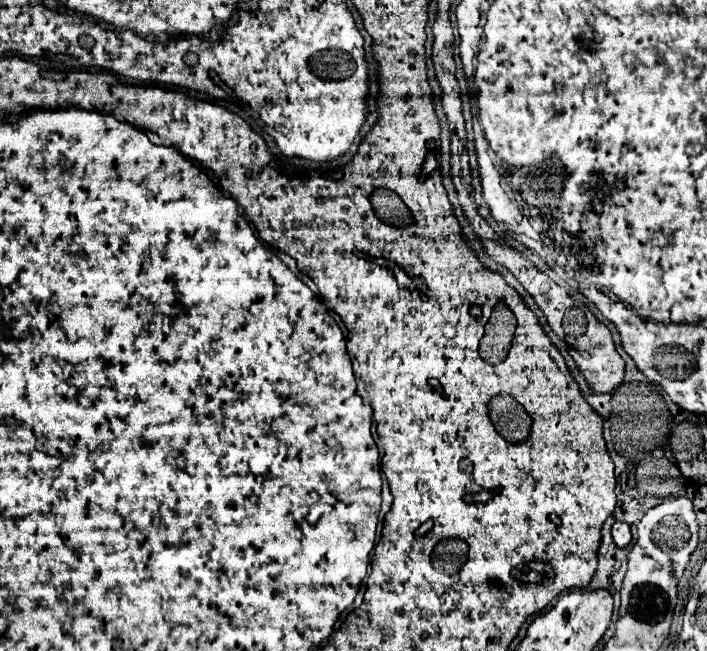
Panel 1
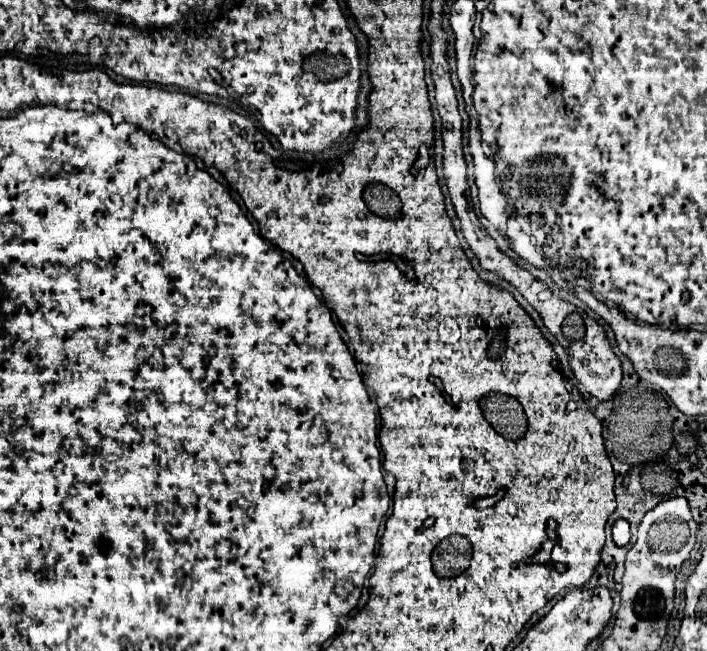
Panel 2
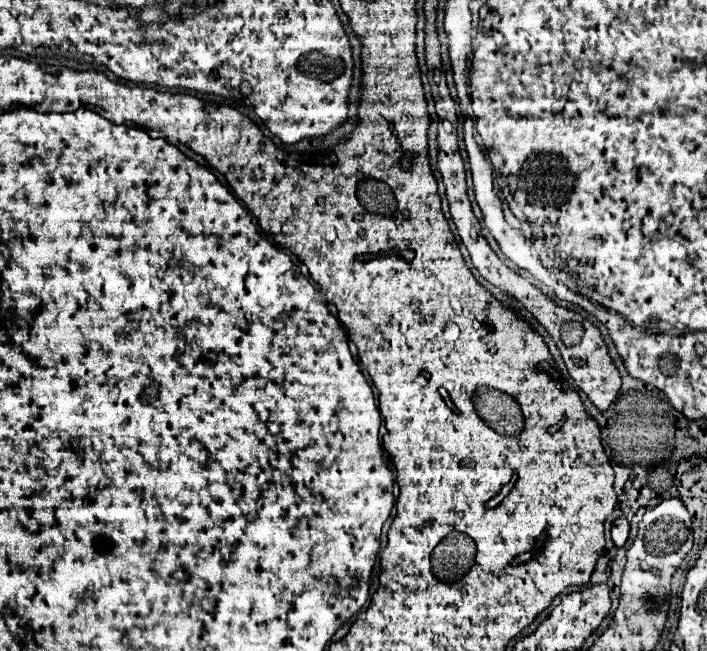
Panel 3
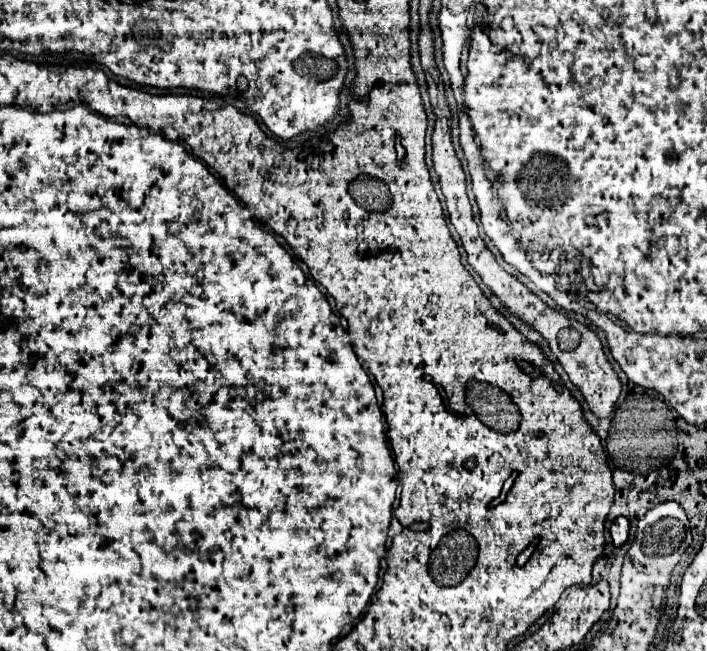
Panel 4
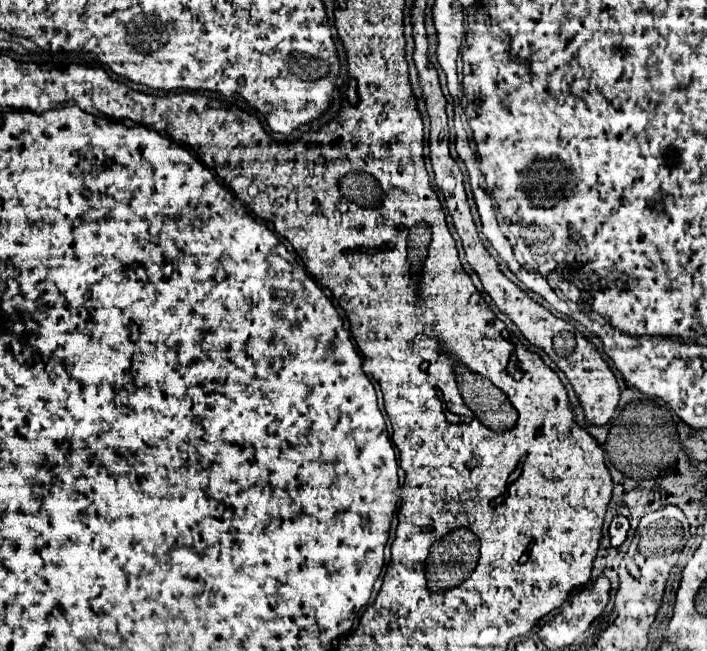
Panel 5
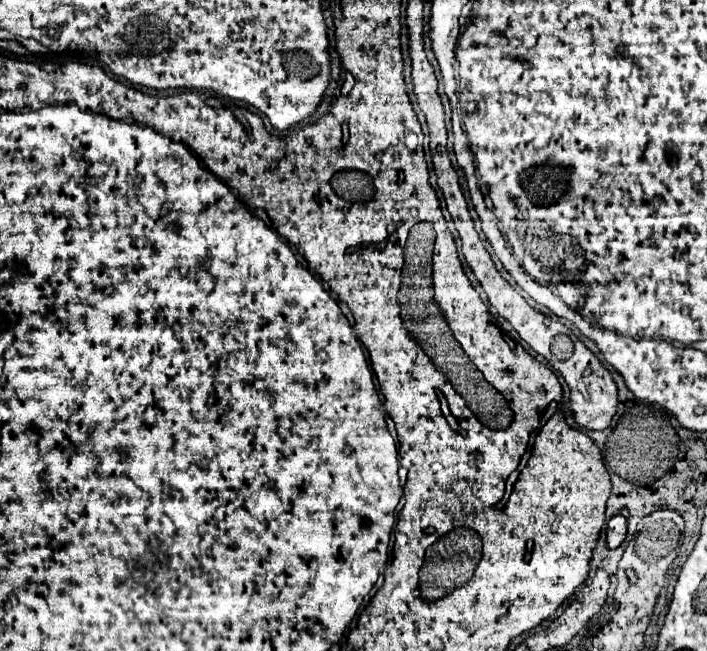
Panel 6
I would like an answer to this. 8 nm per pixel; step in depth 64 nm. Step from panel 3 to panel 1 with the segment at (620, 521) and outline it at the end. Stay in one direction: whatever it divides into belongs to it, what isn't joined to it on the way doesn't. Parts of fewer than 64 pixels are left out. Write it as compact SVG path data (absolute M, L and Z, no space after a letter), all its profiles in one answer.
M614 522L614 526L612 526L612 538L614 538L618 548L626 548L630 544L630 540L632 540L630 526L626 522Z

